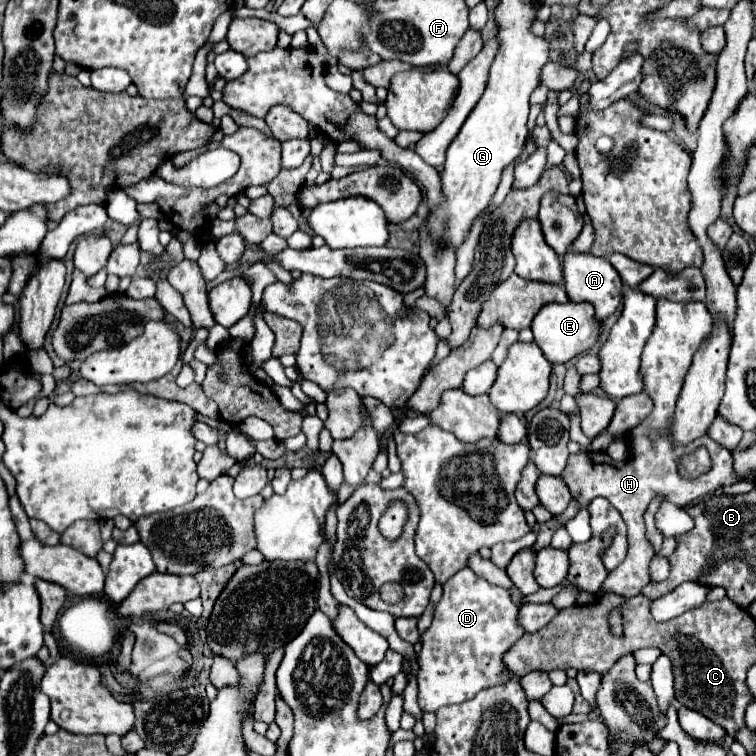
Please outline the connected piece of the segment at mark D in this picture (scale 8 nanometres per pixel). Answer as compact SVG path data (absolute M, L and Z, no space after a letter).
M464 568L456 572L446 584L444 584L444 596L440 604L436 606L432 626L422 634L422 652L418 654L420 660L420 672L418 672L418 704L422 712L436 712L442 706L448 704L460 704L470 698L474 698L482 688L502 684L510 680L512 676L506 674L506 668L502 664L502 656L514 640L522 636L522 630L516 624L518 606L512 602L510 592L506 588L494 586L484 578L478 578L470 568Z

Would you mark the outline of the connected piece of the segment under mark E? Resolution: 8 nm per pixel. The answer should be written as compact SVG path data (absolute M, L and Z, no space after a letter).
M566 302L566 304L546 304L532 320L534 342L546 356L550 364L566 364L576 356L590 350L600 338L600 322L594 316L594 306L588 302Z

